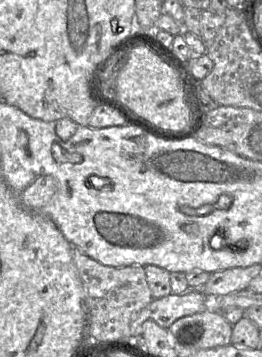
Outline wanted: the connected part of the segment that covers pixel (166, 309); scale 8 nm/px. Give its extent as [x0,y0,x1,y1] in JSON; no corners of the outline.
[129,289,210,337]

